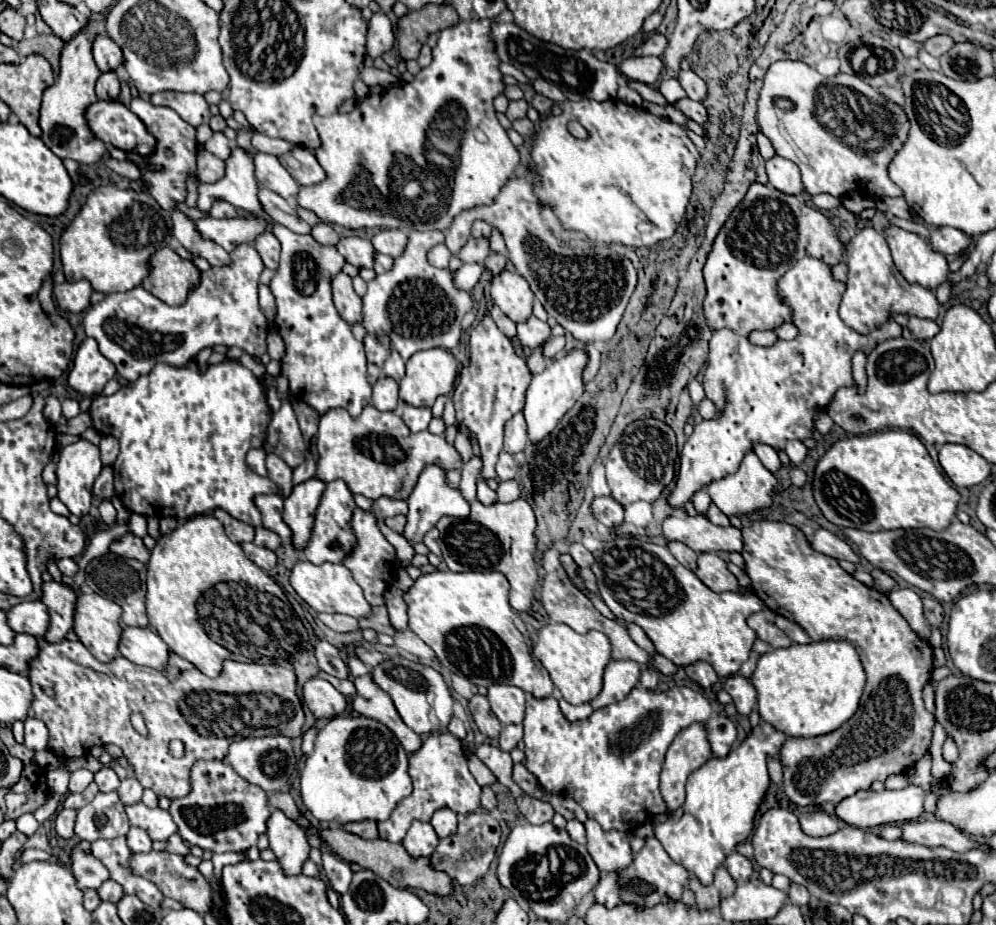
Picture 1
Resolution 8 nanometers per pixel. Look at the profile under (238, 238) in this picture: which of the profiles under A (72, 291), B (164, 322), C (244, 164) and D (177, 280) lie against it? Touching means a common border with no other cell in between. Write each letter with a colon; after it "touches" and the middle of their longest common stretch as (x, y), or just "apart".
A: apart
B: touches (241, 243)
C: touches (251, 213)
D: apart

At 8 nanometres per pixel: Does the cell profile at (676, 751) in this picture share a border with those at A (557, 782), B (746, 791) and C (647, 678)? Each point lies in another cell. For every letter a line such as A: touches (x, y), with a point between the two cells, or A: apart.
A: touches (668, 748)
B: touches (686, 782)
C: apart

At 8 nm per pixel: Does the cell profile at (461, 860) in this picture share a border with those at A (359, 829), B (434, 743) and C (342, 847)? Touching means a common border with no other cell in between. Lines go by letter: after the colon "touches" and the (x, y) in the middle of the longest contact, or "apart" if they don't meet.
A: apart
B: touches (469, 813)
C: touches (442, 871)

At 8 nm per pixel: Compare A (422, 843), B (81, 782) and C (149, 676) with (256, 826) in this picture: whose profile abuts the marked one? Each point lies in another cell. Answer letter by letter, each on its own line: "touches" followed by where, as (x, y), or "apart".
A: apart
B: apart
C: touches (189, 774)

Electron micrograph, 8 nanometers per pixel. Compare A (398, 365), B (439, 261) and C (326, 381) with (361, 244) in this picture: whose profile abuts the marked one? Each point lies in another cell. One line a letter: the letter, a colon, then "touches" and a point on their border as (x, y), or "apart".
A: apart
B: apart
C: touches (340, 254)

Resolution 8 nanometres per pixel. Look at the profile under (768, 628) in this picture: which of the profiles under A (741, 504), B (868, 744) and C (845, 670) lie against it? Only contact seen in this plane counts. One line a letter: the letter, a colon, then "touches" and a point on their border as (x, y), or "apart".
A: apart
B: touches (771, 610)
C: touches (781, 647)

